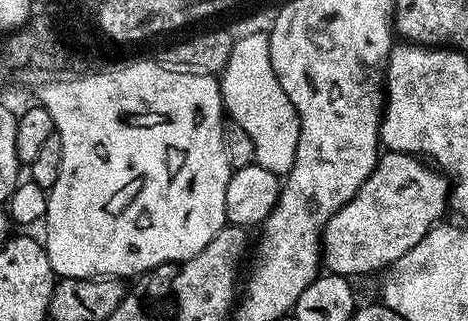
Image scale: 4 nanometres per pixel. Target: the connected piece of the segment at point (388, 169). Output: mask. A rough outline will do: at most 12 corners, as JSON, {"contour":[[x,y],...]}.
{"contour":[[384,152],[323,228],[328,273],[386,270],[449,209],[449,181]]}

